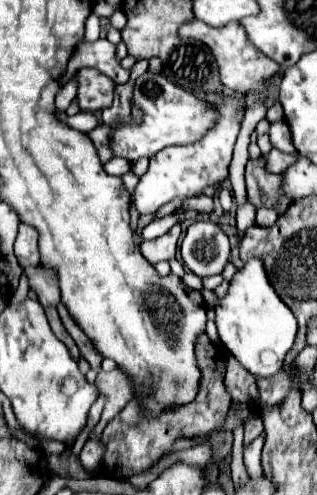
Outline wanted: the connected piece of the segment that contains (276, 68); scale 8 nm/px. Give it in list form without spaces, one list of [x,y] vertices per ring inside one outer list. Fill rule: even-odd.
[[[193,20],[189,24],[183,24],[179,28],[179,34],[201,40],[203,44],[207,44],[211,48],[211,52],[213,52],[213,56],[219,64],[221,82],[231,90],[245,92],[245,94],[261,94],[263,90],[267,90],[267,86],[269,86],[267,82],[281,72],[281,66],[277,62],[269,60],[269,56],[265,56],[259,48],[255,48],[251,44],[251,40],[247,38],[245,28],[237,22],[227,24],[223,28],[213,28],[213,26],[207,26],[205,22],[201,22],[201,20]]]

